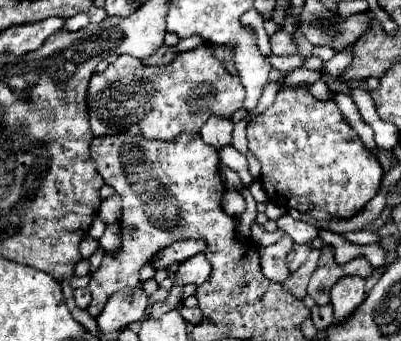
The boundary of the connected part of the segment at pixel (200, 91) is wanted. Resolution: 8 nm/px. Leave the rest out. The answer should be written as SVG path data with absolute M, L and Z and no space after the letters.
M205 42L195 50L181 54L167 66L145 66L141 60L131 58L127 54L113 58L105 72L95 72L89 80L87 114L95 136L133 132L143 134L149 140L171 140L181 132L199 132L211 116L231 118L233 112L243 106L243 98L245 88L241 80L213 56L213 44Z

